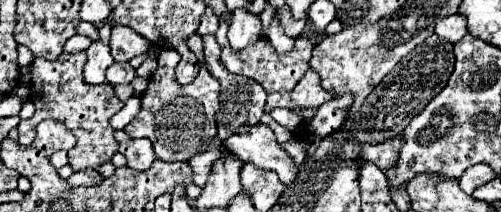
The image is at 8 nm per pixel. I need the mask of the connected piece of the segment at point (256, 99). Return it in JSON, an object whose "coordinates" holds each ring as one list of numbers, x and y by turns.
{"coordinates":[[204,34,202,36,202,42,204,42,204,60,206,60,206,68,208,72,220,80,220,110,216,114,216,124,218,124,218,140,226,140,228,136,232,134,242,134,246,130,250,130,252,126,256,126,264,114,264,104,266,104,266,92,264,88,246,78,246,76,236,76,236,74,230,74,226,70,226,66,222,66,222,62,218,60,220,58,220,44,216,42,214,34]]}

